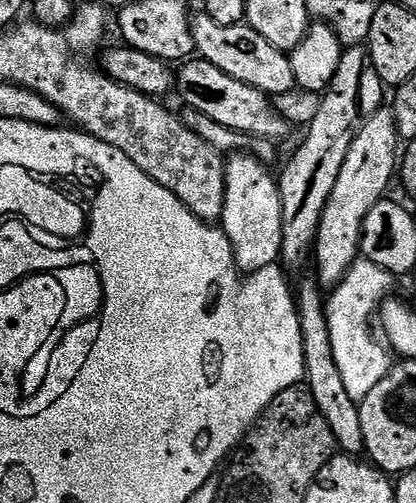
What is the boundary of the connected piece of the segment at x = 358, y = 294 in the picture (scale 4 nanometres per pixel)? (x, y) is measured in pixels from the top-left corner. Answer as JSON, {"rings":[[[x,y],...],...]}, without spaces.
{"rings":[[[359,260],[352,264],[341,284],[328,294],[326,315],[328,332],[332,332],[332,353],[336,355],[336,365],[340,368],[348,396],[359,404],[366,399],[368,392],[372,392],[372,388],[376,388],[376,384],[380,384],[380,380],[384,380],[384,376],[388,376],[392,365],[391,351],[376,333],[375,322],[382,303],[391,297],[390,289],[394,282],[395,275],[380,268],[380,264]]]}

